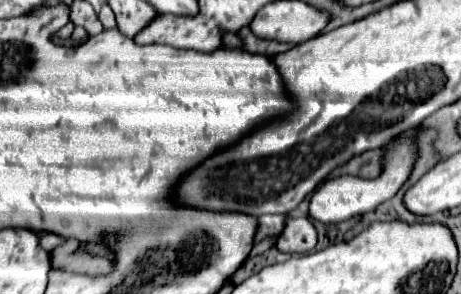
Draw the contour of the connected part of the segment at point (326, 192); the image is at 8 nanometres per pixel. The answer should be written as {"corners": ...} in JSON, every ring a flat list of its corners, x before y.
{"corners":[[416,129,392,139,386,147,386,161,384,161,384,169,382,175,374,181,364,181,358,177,350,177,350,175,342,175,338,179,332,179,328,183,324,183,310,201,310,217,320,221,320,223,342,223,346,219,352,219,356,215,364,215,374,211,382,201,388,201,390,197,394,197,394,193,402,187,402,183,408,179,412,163,416,159,416,147,412,141,412,135,416,133]]}

